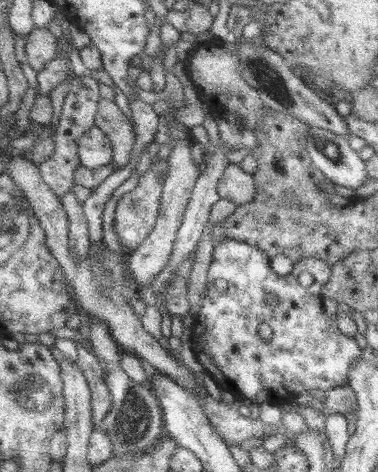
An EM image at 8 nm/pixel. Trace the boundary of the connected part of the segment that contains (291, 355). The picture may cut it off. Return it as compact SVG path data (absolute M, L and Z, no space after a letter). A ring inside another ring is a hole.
M230 238L215 246L206 278L205 296L191 326L191 342L195 358L220 390L231 391L236 397L246 397L257 404L265 401L280 407L284 403L292 404L302 391L326 391L348 384L351 365L361 357L362 349L355 338L344 335L322 309L322 286L329 282L331 273L331 267L326 264L320 258L302 258L294 263L292 273L281 277L274 273L270 258L259 247ZM303 272L310 273L314 278L308 288L298 284L298 277ZM217 279L226 281L228 286L224 293L214 286ZM272 296L277 299L274 309L269 307ZM260 323L268 323L272 328L270 340L263 340L258 335Z

